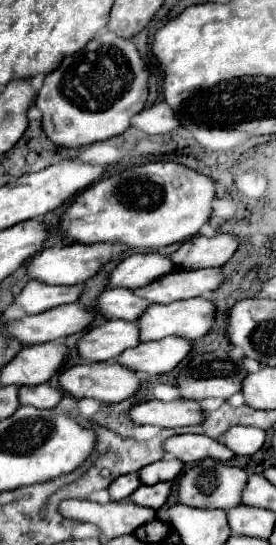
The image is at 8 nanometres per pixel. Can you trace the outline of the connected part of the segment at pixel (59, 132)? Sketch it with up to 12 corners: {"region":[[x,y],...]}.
{"region":[[101,31],[45,77],[35,105],[57,147],[123,133],[149,71]]}

